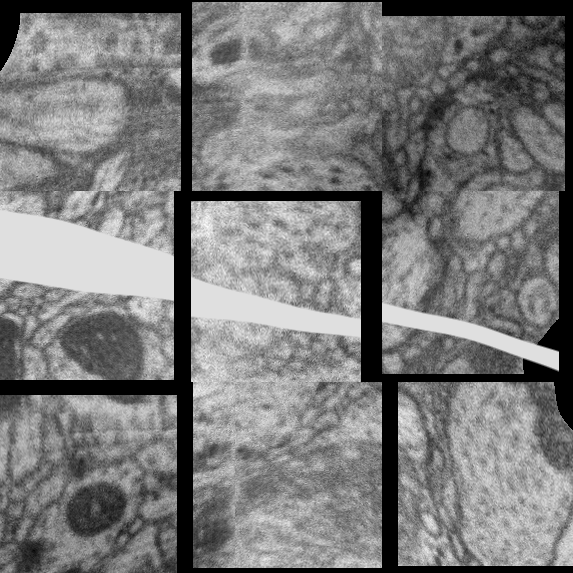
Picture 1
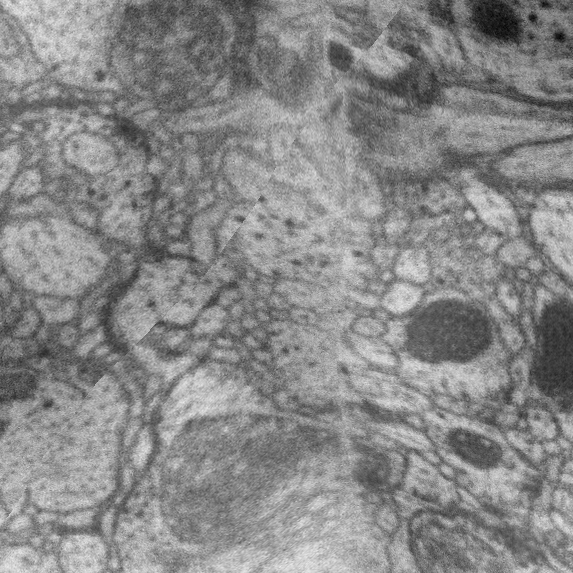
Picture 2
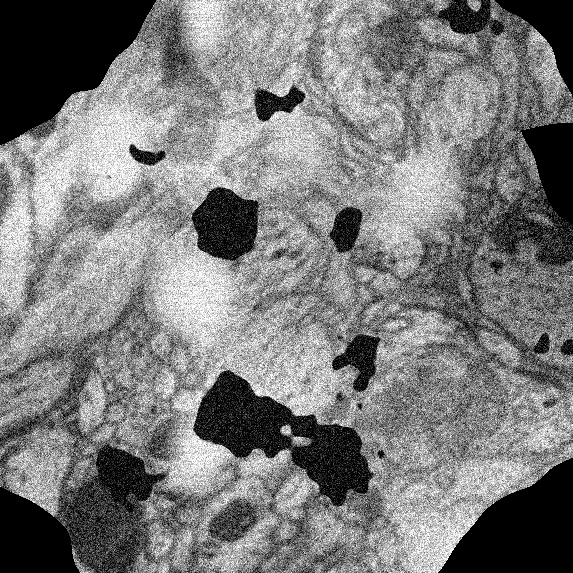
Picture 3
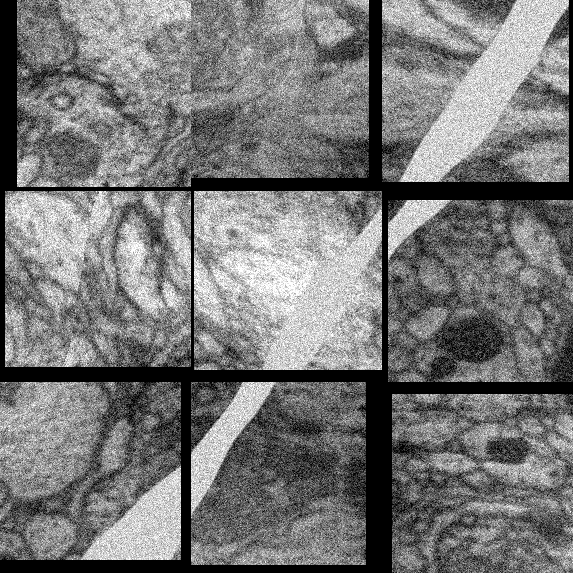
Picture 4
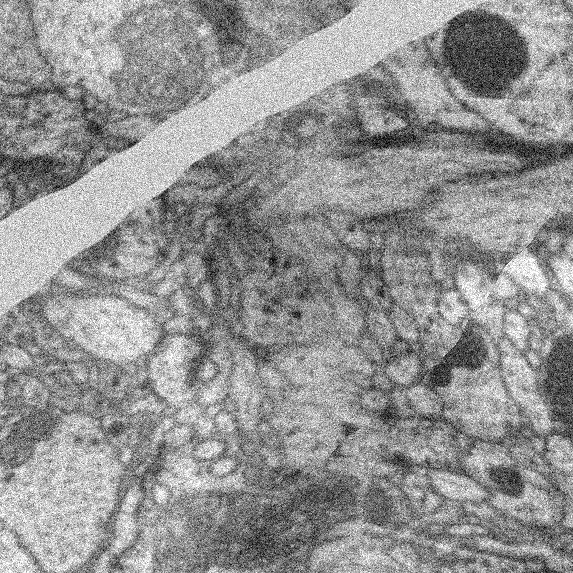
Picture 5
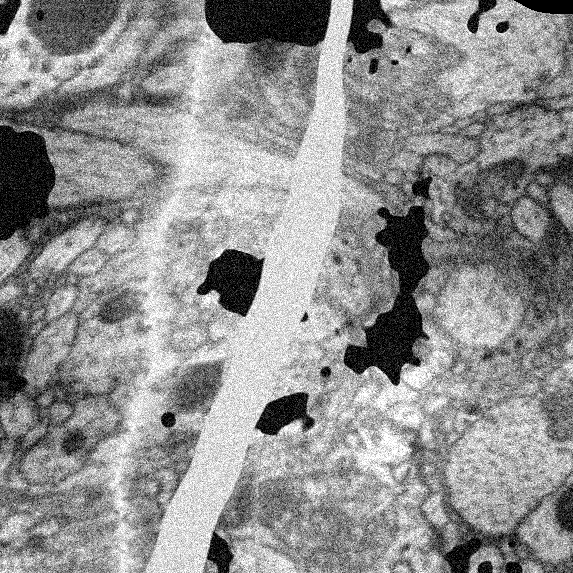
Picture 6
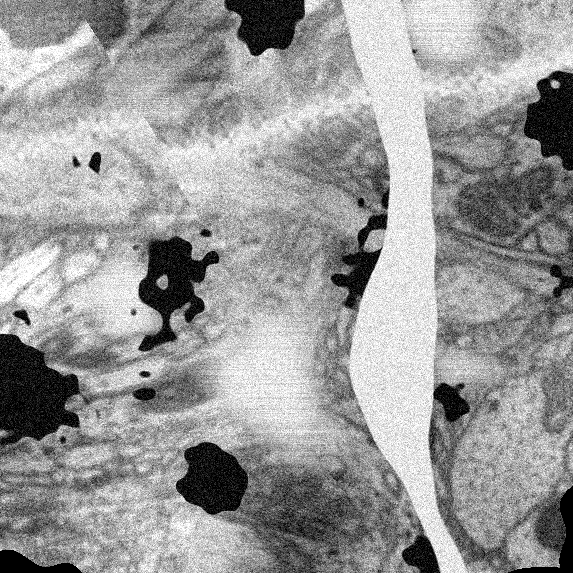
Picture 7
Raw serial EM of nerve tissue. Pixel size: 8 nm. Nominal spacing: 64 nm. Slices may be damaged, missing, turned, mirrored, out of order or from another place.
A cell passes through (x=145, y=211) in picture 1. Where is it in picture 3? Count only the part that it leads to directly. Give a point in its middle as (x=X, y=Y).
(x=165, y=383)

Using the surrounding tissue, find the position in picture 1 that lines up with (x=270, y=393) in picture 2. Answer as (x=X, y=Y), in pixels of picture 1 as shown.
(x=314, y=429)

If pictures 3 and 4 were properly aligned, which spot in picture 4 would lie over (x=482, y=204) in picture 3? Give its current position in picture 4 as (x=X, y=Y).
(x=33, y=341)

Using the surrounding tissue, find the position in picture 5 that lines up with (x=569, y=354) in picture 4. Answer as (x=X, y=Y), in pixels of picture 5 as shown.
(x=554, y=360)

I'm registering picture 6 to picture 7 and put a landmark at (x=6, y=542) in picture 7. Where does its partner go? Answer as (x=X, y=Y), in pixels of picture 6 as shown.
(x=3, y=559)

